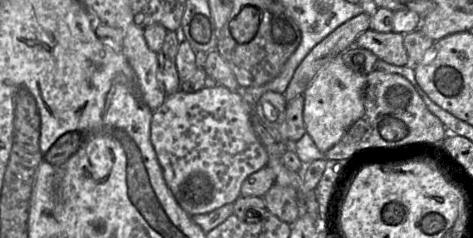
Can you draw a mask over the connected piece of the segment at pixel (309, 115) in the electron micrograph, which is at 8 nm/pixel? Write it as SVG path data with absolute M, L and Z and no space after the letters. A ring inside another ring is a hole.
M341 55L327 62L318 71L303 94L303 120L307 134L313 139L321 153L327 152L336 145L348 129L364 115L366 86L366 76L348 68Z

